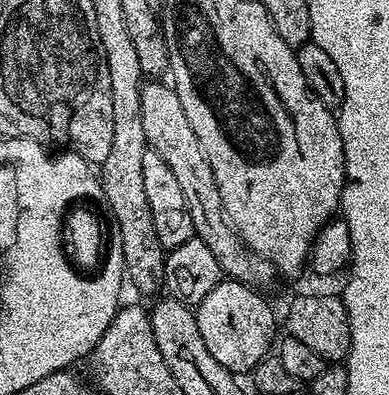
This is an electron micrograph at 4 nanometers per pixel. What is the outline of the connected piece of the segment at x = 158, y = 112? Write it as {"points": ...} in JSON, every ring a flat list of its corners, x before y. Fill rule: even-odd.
{"points":[[147,82,141,90,141,123,145,129,148,149,161,154,161,159,169,165,169,170,173,170,177,183,185,193,195,235,201,238,201,242,205,242,205,246,209,246,209,251,213,258,217,258,217,266,221,266,224,277,250,281,250,276,255,272,256,261,223,212,221,190,217,190,213,166,209,166,209,158,205,158,205,150,201,150,201,142,197,142,197,134,193,134,193,126,189,126,189,117,181,107,181,98,177,98,170,83,163,83,167,82]]}

